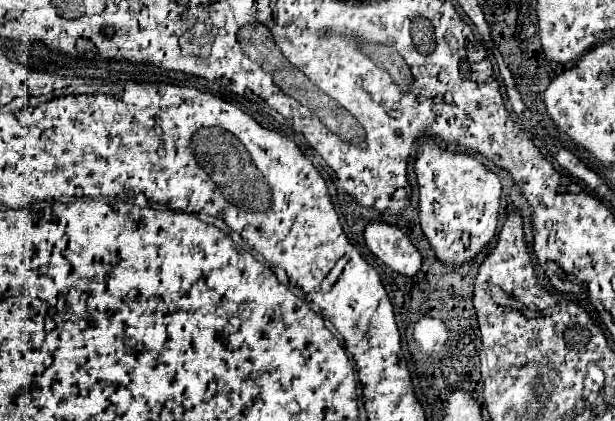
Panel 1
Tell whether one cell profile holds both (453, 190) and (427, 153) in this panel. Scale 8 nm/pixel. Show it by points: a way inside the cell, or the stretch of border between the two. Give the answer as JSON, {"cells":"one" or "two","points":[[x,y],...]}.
{"cells":"one","points":[[451,183]]}

